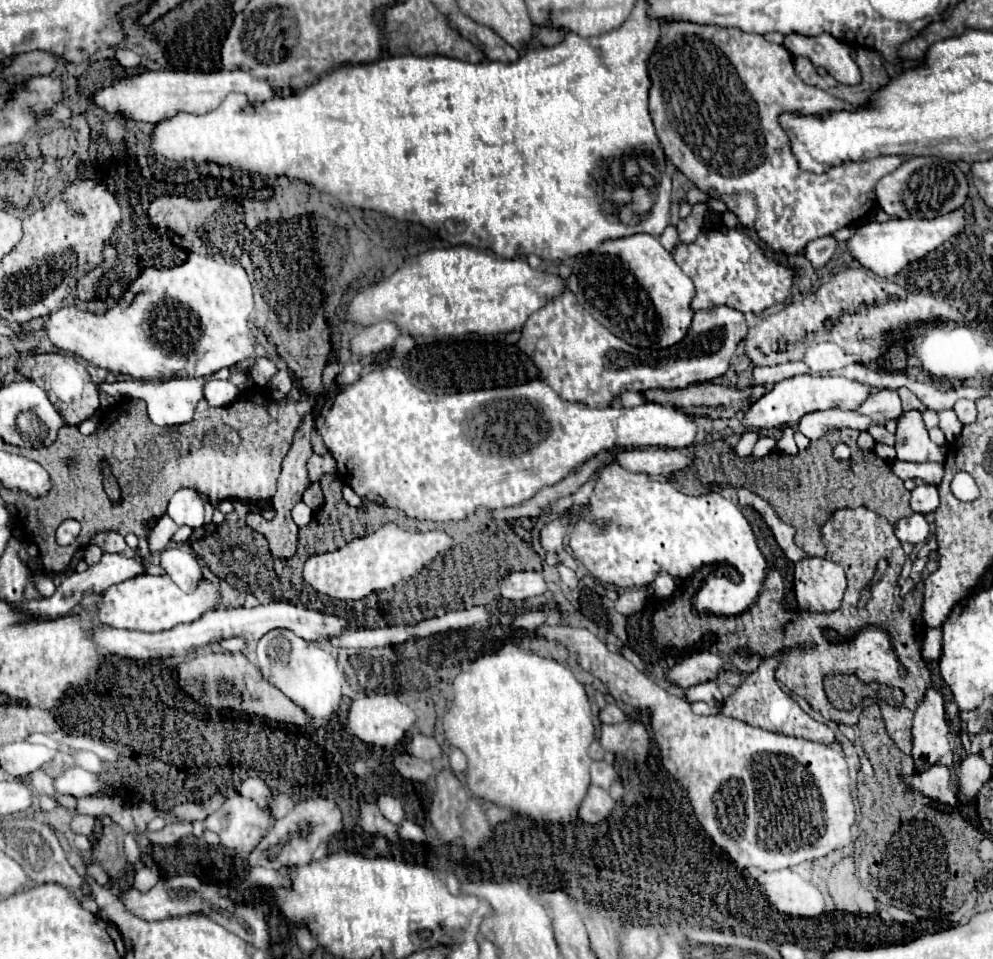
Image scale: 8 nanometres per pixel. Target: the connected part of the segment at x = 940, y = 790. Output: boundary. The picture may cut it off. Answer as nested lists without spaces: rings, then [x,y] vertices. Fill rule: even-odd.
[[[936,766],[936,770],[918,772],[916,776],[902,776],[902,780],[908,780],[916,792],[924,792],[924,796],[932,796],[934,800],[940,800],[942,804],[956,806],[956,794],[950,786],[950,778],[942,778],[942,766]]]

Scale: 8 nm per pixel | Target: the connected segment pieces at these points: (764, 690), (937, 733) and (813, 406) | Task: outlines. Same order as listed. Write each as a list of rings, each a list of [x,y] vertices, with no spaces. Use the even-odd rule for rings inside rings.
[[[768,658],[764,660],[756,672],[748,674],[744,684],[740,684],[734,694],[730,694],[722,706],[718,708],[720,714],[724,716],[732,716],[738,718],[746,724],[752,726],[760,726],[762,730],[770,730],[770,732],[780,732],[780,734],[788,734],[788,736],[798,736],[798,738],[806,738],[810,742],[818,742],[818,744],[834,744],[836,742],[836,734],[826,726],[820,724],[816,720],[812,720],[788,694],[784,694],[778,686],[778,682],[774,680],[774,670],[778,666],[778,658]]]
[[[928,686],[924,698],[914,712],[912,722],[912,758],[914,764],[938,762],[948,752],[948,726],[942,694]]]
[[[794,376],[778,382],[768,394],[764,394],[758,402],[754,402],[744,416],[744,426],[754,430],[768,430],[768,428],[784,428],[786,424],[790,424],[796,428],[798,420],[808,412],[828,410],[828,408],[856,410],[870,396],[870,392],[872,388],[868,384],[848,380],[842,376]]]

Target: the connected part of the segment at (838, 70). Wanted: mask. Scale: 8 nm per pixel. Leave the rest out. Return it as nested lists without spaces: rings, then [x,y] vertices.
[[[790,34],[784,38],[784,46],[790,48],[792,56],[806,56],[814,66],[826,68],[826,72],[844,86],[862,82],[862,72],[852,60],[848,46],[830,34],[820,34],[816,38]]]

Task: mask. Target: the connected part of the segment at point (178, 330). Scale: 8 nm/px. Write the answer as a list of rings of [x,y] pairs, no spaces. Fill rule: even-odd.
[[[190,254],[184,264],[174,268],[146,268],[106,314],[80,312],[76,306],[66,306],[50,314],[46,332],[60,350],[94,362],[112,374],[128,374],[136,380],[172,380],[188,376],[208,378],[254,354],[256,338],[248,328],[250,312],[247,310],[253,308],[252,284],[240,264]]]

